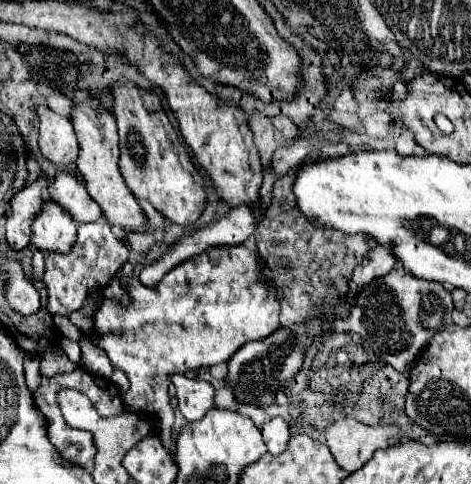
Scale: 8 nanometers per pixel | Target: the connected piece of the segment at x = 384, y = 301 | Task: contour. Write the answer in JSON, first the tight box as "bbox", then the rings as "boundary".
{"bbox":[347,270,453,372],"boundary":[[[391,270],[387,276],[383,276],[379,280],[373,280],[359,294],[355,306],[349,312],[347,324],[349,324],[349,332],[353,332],[363,342],[363,346],[371,348],[385,364],[391,364],[399,372],[409,372],[413,362],[419,358],[423,348],[429,344],[431,336],[435,336],[443,328],[453,324],[451,312],[453,312],[451,292],[443,284],[419,280],[419,278],[411,276],[411,274],[407,274],[405,270]]]}

